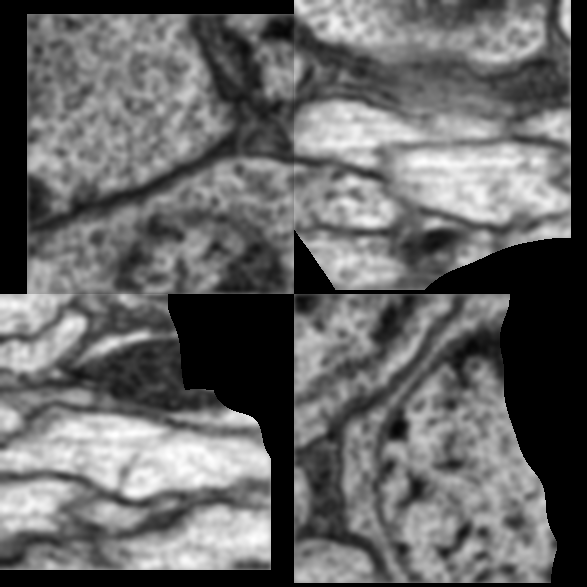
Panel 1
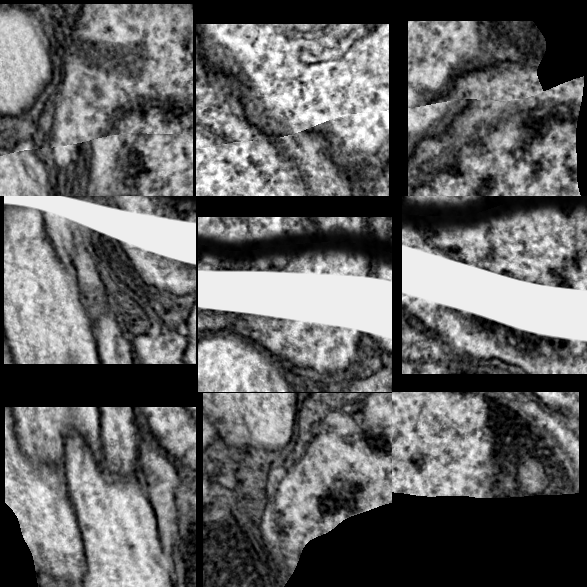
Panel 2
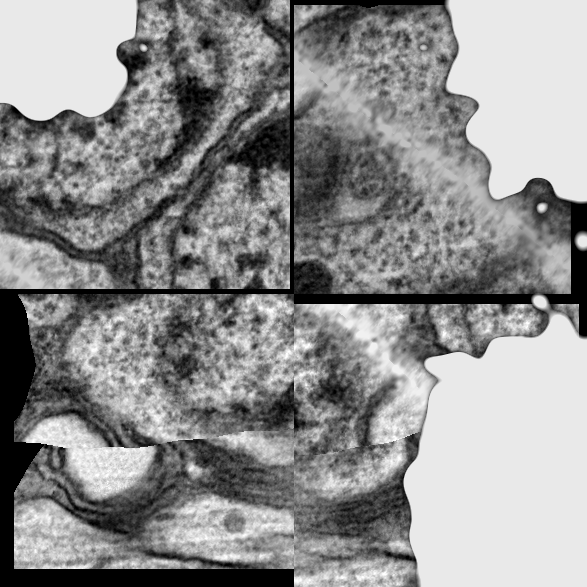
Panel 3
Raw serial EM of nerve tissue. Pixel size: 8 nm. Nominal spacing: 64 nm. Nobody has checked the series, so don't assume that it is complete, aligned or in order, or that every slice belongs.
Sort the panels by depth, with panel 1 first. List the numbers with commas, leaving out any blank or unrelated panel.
1, 3, 2

